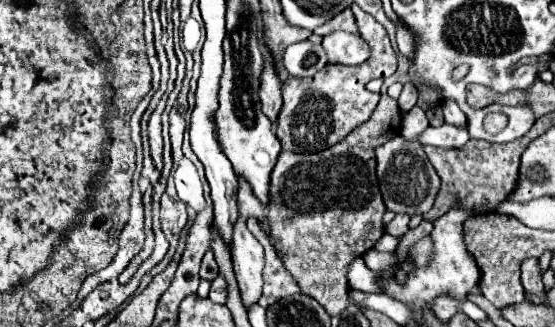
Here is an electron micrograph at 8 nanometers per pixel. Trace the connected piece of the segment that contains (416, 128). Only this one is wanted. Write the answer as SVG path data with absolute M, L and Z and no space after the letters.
M414 106L412 110L408 110L408 112L404 114L404 122L402 122L402 132L400 132L400 134L402 134L404 138L416 140L418 134L420 134L422 130L426 130L426 128L428 128L426 112L424 112L422 108Z

